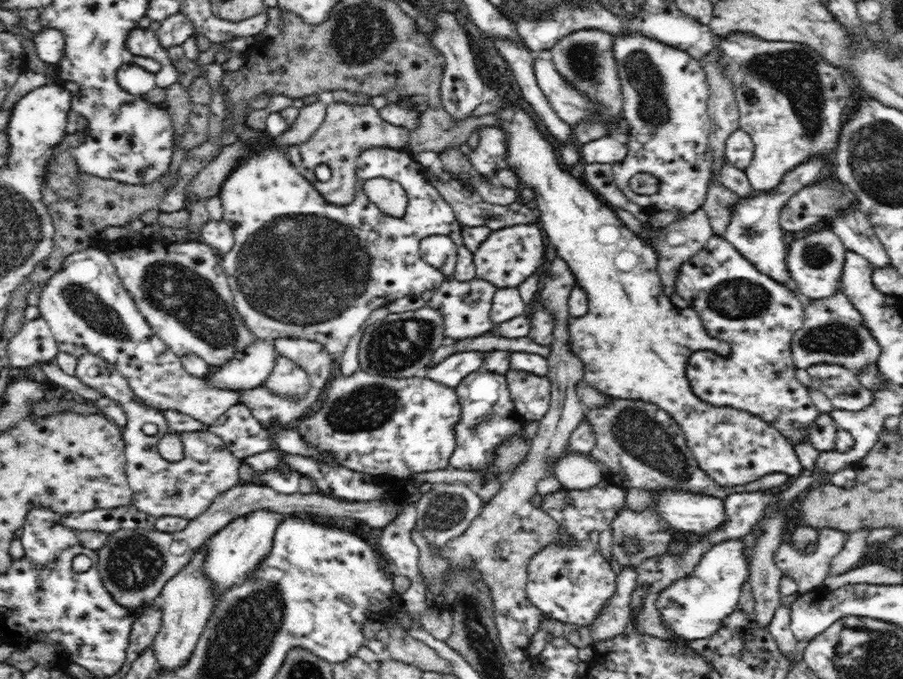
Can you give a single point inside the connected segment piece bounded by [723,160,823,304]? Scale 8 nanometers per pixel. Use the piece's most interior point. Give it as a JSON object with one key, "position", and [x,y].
{"position":[753,229]}

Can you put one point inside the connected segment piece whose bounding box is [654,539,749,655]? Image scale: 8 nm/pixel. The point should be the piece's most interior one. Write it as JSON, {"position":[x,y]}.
{"position":[693,607]}

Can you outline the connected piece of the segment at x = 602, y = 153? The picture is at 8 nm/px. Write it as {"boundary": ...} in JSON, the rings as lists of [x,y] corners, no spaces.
{"boundary":[[[608,134],[580,147],[583,164],[622,164],[628,154],[626,142]]]}

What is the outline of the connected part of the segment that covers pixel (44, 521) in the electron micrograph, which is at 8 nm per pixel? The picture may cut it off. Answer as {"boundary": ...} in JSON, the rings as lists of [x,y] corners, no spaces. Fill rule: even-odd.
{"boundary":[[[30,510],[22,525],[25,556],[35,564],[48,564],[62,548],[78,544],[75,529],[60,523],[62,515],[51,510]]]}

